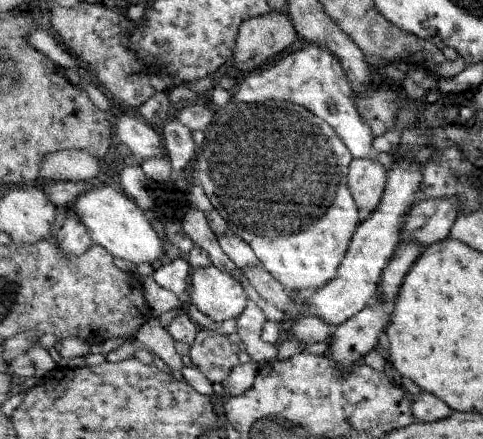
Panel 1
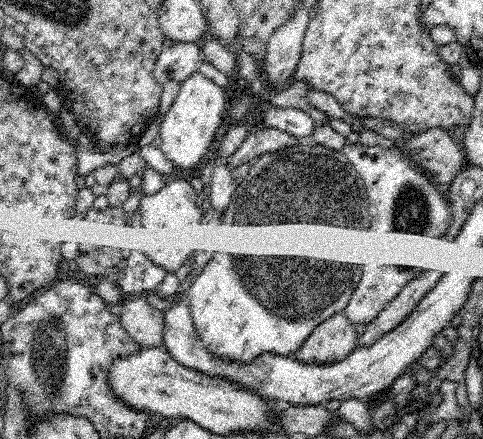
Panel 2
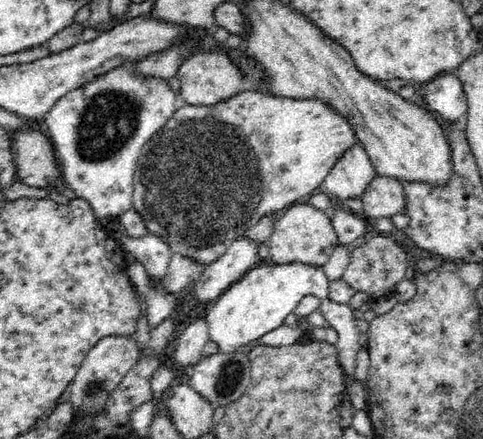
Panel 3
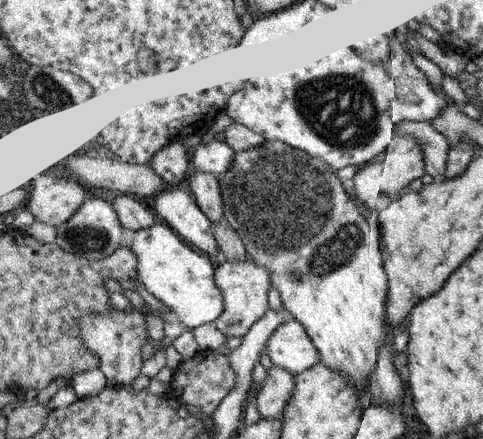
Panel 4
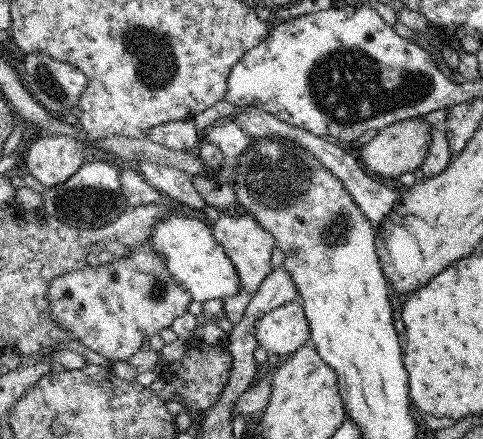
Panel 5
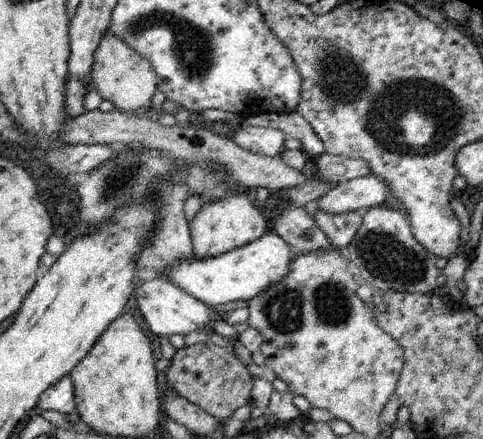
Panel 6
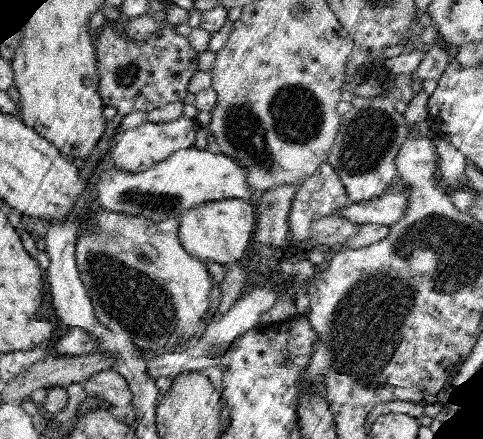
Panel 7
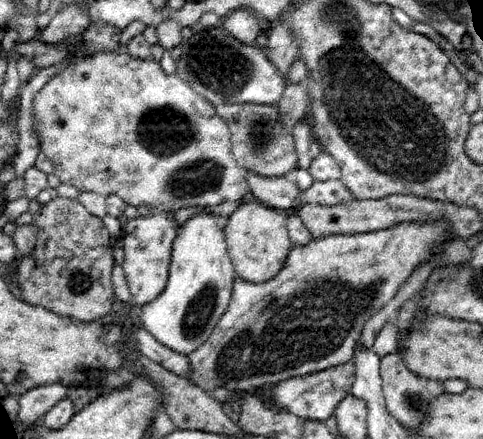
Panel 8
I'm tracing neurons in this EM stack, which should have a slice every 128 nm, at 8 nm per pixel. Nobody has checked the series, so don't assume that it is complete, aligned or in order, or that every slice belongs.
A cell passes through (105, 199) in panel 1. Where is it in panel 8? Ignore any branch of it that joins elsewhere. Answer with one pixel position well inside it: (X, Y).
(201, 277)

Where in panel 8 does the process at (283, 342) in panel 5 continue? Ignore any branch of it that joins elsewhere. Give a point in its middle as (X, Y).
(148, 241)

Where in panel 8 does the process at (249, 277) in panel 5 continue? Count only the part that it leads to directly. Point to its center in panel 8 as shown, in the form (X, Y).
(257, 241)

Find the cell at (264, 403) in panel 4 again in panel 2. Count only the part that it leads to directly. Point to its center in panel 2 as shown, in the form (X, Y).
(144, 324)

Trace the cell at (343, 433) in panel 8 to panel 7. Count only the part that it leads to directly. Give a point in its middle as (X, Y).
(108, 385)

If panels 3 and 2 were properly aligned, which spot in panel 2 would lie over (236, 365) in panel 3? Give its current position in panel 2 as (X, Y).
(178, 81)

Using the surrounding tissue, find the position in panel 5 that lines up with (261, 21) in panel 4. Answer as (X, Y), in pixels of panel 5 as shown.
(270, 25)

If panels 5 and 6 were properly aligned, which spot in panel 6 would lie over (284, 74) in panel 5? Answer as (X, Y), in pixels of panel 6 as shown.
(258, 69)

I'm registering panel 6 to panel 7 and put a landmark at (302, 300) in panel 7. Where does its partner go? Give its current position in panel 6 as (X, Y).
(282, 120)

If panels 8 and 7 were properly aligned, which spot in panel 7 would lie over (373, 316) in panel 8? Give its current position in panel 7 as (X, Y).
(195, 375)

